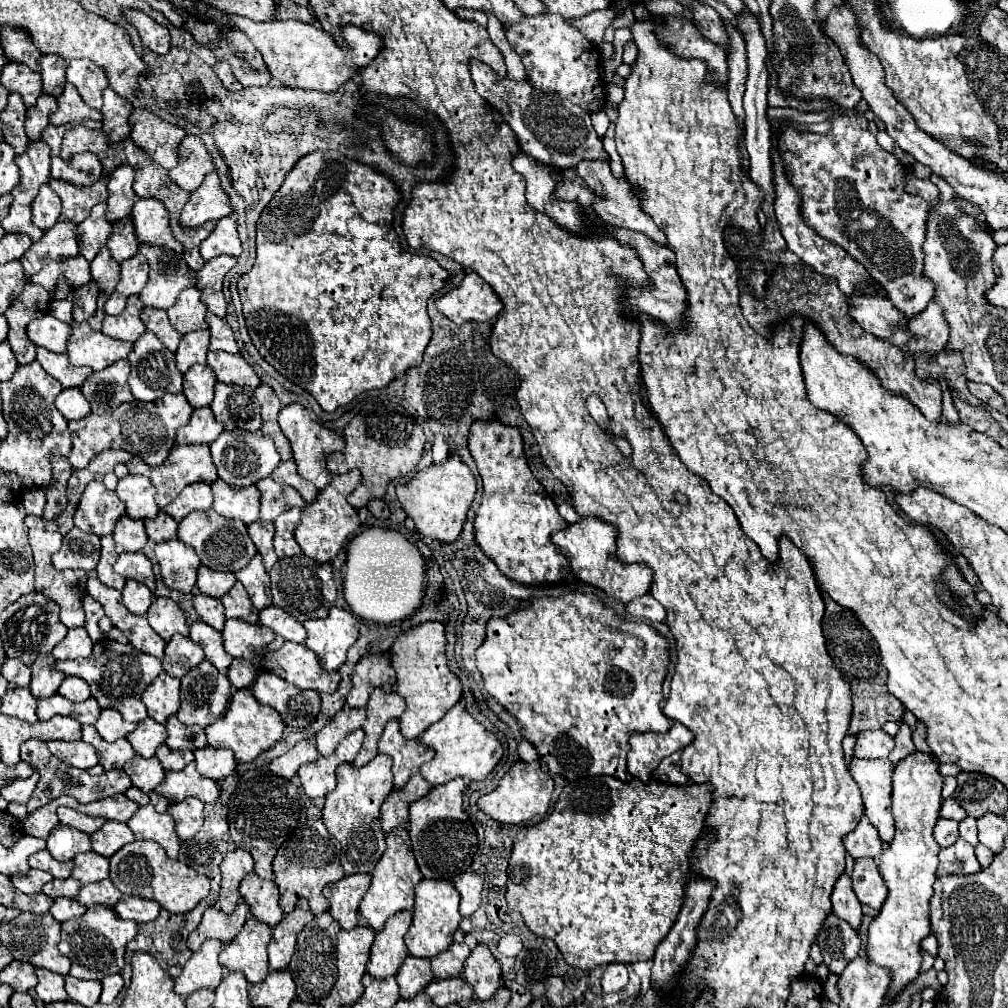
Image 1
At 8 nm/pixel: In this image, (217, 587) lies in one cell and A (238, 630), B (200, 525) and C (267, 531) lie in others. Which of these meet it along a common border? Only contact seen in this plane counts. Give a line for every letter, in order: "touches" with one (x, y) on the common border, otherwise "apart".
A: apart
B: touches (216, 569)
C: apart

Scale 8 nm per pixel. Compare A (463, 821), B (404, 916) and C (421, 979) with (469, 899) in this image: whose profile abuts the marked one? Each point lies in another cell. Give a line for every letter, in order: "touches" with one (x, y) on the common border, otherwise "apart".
A: touches (459, 874)
B: apart
C: apart

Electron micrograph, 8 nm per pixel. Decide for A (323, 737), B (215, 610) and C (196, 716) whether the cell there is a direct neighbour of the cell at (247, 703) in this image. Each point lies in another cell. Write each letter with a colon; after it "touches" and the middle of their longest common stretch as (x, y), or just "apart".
A: apart
B: apart
C: touches (223, 712)

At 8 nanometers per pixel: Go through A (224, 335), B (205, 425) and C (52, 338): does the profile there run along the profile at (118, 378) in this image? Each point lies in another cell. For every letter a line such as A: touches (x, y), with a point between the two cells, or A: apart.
A: apart
B: apart
C: apart

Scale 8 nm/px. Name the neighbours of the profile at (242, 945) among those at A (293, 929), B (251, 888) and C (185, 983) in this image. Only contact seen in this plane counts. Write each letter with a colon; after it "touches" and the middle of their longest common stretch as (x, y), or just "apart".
A: touches (267, 950)
B: touches (261, 921)
C: touches (218, 956)

